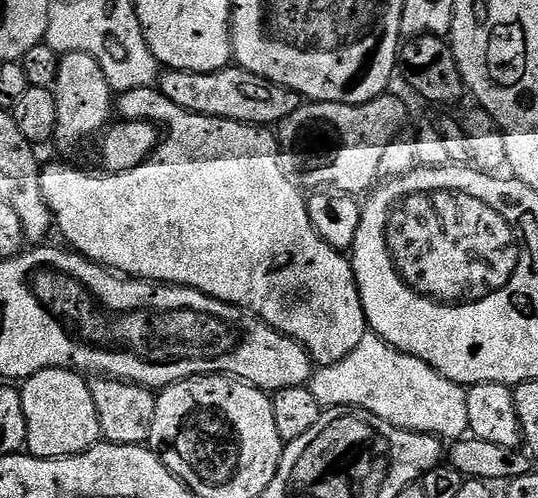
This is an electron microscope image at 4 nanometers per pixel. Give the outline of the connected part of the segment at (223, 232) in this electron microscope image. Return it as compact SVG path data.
M149 85L118 94L117 113L123 119L153 121L165 132L162 134L155 152L151 154L151 160L146 161L141 167L137 167L133 173L109 173L106 171L86 173L83 169L70 169L67 165L44 164L42 166L41 187L43 194L51 208L54 228L57 233L59 229L60 235L68 241L64 242L74 252L83 254L87 260L94 261L96 265L102 265L104 269L114 271L116 274L152 283L181 285L209 295L218 301L235 305L239 309L245 309L254 317L261 318L266 325L273 327L278 333L284 333L302 345L316 366L332 365L345 359L345 355L352 353L357 347L357 343L361 343L361 339L368 336L369 333L365 311L361 307L361 295L357 291L357 283L353 275L353 267L350 260L340 250L329 247L329 243L325 243L325 239L321 239L321 235L315 230L307 210L308 198L305 196L304 190L296 184L288 170L288 174L283 170L284 158L281 156L276 134L267 127L246 125L220 117L206 117L200 113L190 113L177 107L177 103L165 99L165 95L159 88Z

